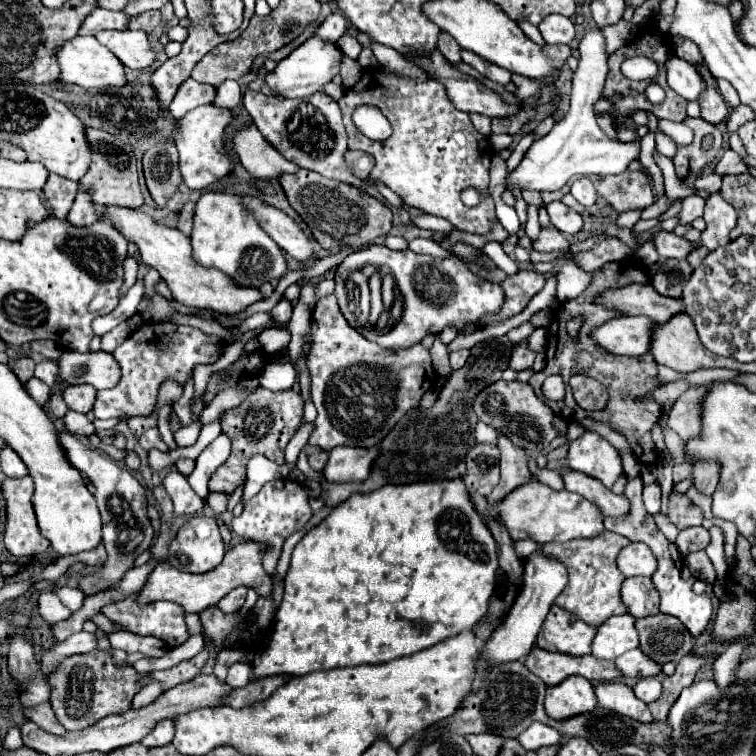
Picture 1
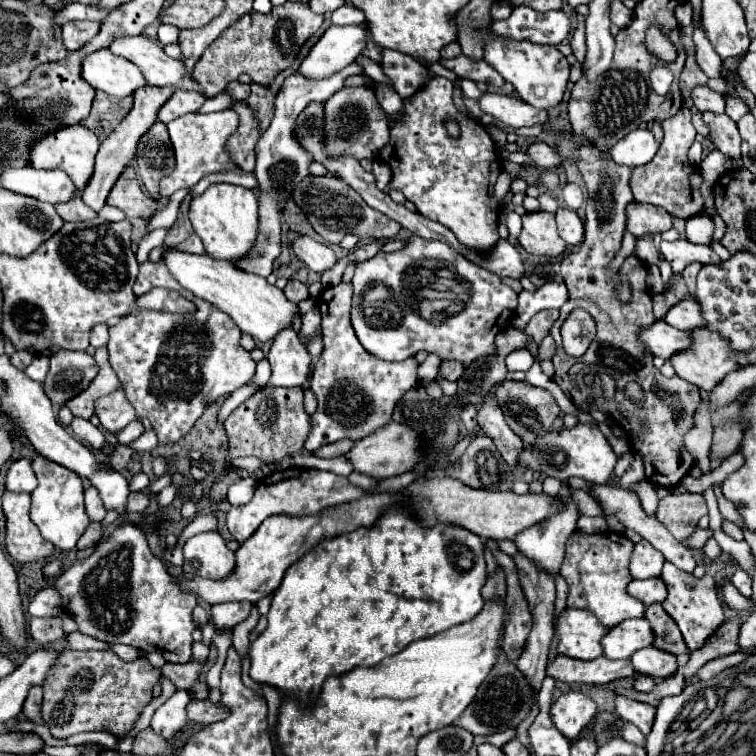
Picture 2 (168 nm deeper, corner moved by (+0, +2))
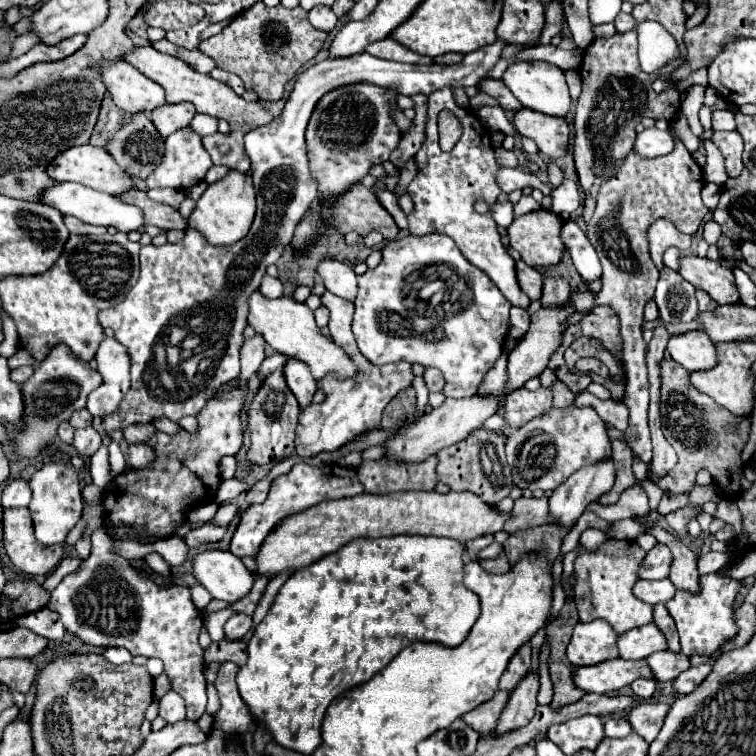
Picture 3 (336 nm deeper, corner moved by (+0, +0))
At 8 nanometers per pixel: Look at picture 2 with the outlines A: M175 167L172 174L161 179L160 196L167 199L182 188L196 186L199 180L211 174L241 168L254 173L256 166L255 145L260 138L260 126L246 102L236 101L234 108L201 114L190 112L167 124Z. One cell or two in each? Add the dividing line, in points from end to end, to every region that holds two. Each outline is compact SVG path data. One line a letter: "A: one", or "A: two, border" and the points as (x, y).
A: two, border (232, 109), (238, 114), (239, 123), (226, 141), (225, 147), (237, 166)

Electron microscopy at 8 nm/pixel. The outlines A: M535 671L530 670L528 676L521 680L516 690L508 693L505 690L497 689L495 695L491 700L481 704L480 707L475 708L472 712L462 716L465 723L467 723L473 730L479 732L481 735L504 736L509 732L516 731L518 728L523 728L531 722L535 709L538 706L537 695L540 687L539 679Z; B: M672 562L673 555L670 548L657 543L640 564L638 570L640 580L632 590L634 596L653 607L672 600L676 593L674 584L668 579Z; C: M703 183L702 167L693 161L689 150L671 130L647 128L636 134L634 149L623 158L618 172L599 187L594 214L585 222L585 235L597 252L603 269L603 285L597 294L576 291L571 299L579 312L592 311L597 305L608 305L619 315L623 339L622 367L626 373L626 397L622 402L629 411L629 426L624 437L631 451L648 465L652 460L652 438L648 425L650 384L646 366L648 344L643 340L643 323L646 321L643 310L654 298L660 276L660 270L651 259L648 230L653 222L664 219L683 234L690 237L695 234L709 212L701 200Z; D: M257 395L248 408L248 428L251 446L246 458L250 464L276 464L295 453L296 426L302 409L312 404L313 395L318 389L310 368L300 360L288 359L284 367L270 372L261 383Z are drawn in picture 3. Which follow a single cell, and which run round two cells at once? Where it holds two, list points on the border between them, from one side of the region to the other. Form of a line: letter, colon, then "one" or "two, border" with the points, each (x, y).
A: two, border (510, 693), (508, 700), (497, 717), (492, 733)
B: two, border (640, 579), (654, 579), (667, 579)
C: two, border (675, 138), (672, 150), (657, 157), (645, 157), (633, 149)
D: two, border (282, 368), (286, 384), (301, 409)

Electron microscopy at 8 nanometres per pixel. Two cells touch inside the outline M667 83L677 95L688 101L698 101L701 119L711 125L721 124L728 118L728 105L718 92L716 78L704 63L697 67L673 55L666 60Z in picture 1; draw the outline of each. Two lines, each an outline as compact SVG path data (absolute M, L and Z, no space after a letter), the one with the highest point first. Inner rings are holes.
M673 55L666 60L664 67L666 67L667 83L677 95L688 101L699 101L701 93L704 93L707 86L696 66Z
M704 63L699 64L697 70L705 79L707 86L698 101L701 107L700 118L711 125L721 124L728 118L728 105L724 98L721 97L721 93L718 92L716 78L711 75L706 65Z

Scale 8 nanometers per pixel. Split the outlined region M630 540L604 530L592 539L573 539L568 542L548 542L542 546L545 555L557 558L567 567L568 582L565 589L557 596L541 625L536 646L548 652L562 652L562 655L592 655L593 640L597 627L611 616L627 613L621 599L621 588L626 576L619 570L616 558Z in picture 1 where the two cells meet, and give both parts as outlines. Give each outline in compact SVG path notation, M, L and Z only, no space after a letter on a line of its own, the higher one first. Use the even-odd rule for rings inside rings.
M604 530L601 534L592 539L573 539L568 542L548 542L542 546L545 555L557 558L567 567L568 582L565 589L557 596L555 603L574 616L578 616L591 626L598 627L611 616L627 613L627 608L621 599L621 588L626 576L619 570L616 558L625 548L630 540Z
M553 603L537 635L536 646L562 655L592 655L596 634L597 627Z

